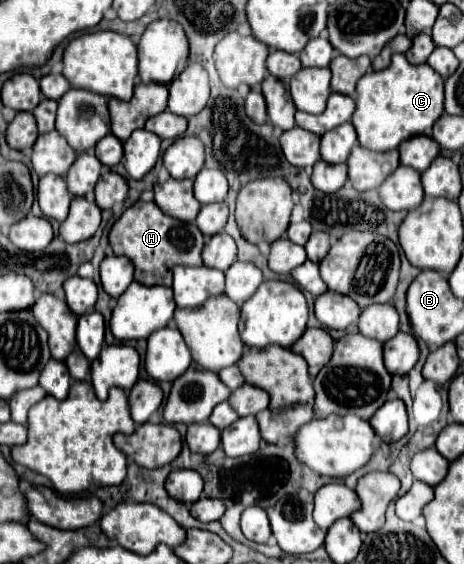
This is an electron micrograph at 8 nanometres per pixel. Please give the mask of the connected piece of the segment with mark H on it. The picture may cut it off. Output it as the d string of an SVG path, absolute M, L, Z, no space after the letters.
M137 201L131 205L113 225L109 233L109 243L115 255L125 255L135 265L135 279L143 285L165 285L171 287L171 269L175 265L199 267L203 235L195 223L185 223L165 215L155 203Z

